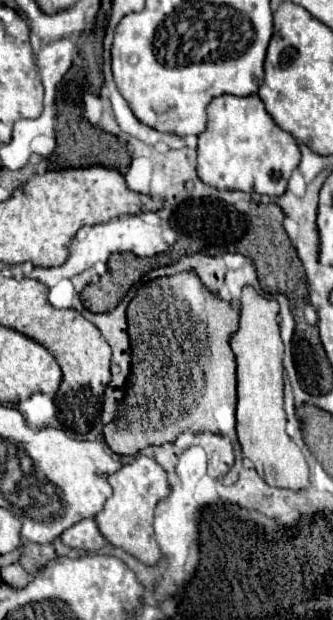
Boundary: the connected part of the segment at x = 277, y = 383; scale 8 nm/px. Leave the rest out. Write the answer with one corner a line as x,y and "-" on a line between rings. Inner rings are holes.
252,285
242,289
238,329
230,335
230,347
238,363
238,407
236,431
242,453
254,463
258,475
272,487
304,489
308,485
308,463
286,433
284,413
284,345
278,329
278,301
260,295

